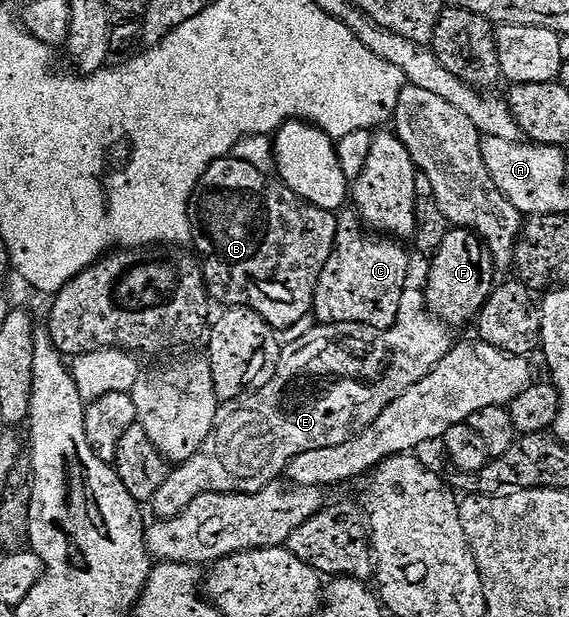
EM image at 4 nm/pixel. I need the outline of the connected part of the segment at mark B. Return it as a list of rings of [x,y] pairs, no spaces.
[[[233,157],[217,159],[200,177],[194,190],[190,226],[200,256],[202,276],[215,304],[250,307],[275,329],[290,327],[311,314],[314,290],[322,267],[334,248],[339,216],[304,201],[277,177],[252,169]]]

